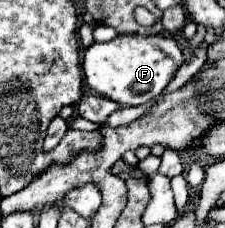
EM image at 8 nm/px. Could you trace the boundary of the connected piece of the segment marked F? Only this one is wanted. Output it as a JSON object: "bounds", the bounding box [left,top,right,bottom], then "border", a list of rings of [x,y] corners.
{"bounds":[84,36,184,106],"border":[[[116,36],[110,42],[94,42],[84,52],[84,74],[90,88],[122,106],[140,106],[162,94],[170,84],[176,70],[182,66],[184,56],[176,40],[168,36]]]}

